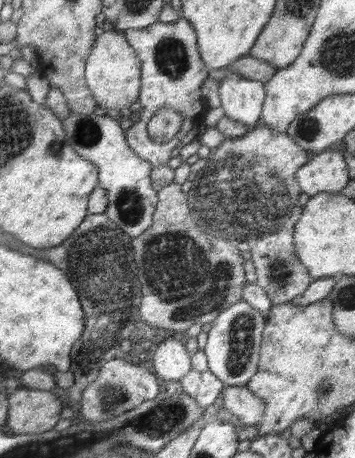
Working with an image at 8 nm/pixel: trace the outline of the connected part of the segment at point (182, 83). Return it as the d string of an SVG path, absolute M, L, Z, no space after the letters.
M184 17L175 23L157 22L150 28L132 29L125 34L143 62L143 88L139 100L143 106L142 117L127 130L128 142L141 158L159 168L169 164L174 159L173 152L183 146L181 142L189 132L204 123L209 107L203 96L203 86L212 72L203 59L198 32Z

